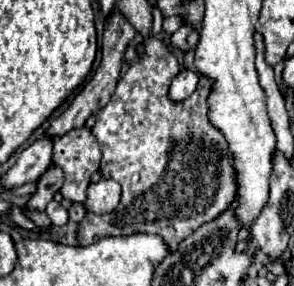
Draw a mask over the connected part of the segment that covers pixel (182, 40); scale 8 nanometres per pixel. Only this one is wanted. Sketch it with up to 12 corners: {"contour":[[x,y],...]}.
{"contour":[[186,24],[171,36],[169,45],[191,51],[187,37],[192,27]]}

